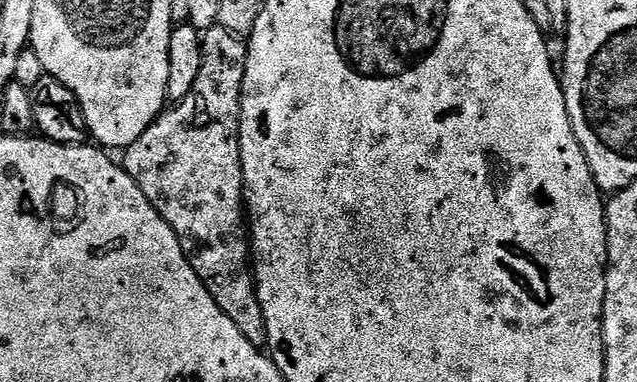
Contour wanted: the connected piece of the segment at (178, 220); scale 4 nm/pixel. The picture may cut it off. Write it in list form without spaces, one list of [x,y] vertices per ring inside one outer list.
[[[215,26],[201,36],[203,65],[191,93],[182,103],[162,110],[157,120],[135,142],[124,148],[123,166],[139,185],[143,197],[171,225],[181,242],[183,253],[195,269],[195,273],[207,285],[215,305],[235,321],[239,333],[251,341],[251,345],[264,348],[267,344],[267,325],[257,296],[257,281],[253,277],[251,239],[247,234],[247,208],[245,206],[245,182],[241,164],[241,90],[243,73],[247,65],[249,48],[246,40],[232,35],[227,29]]]

